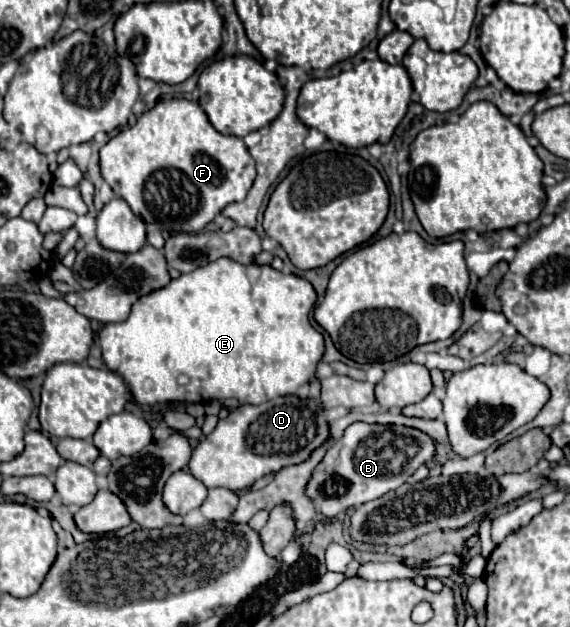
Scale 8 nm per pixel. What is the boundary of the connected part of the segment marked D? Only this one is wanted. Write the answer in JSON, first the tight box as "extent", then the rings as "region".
{"extent":[188,395,328,491],"region":[[[296,395],[276,397],[262,405],[240,405],[226,419],[220,419],[216,429],[194,449],[188,467],[206,487],[242,491],[270,471],[280,471],[282,467],[306,461],[326,439],[328,423],[320,403],[316,411],[316,401],[312,399]]]}

